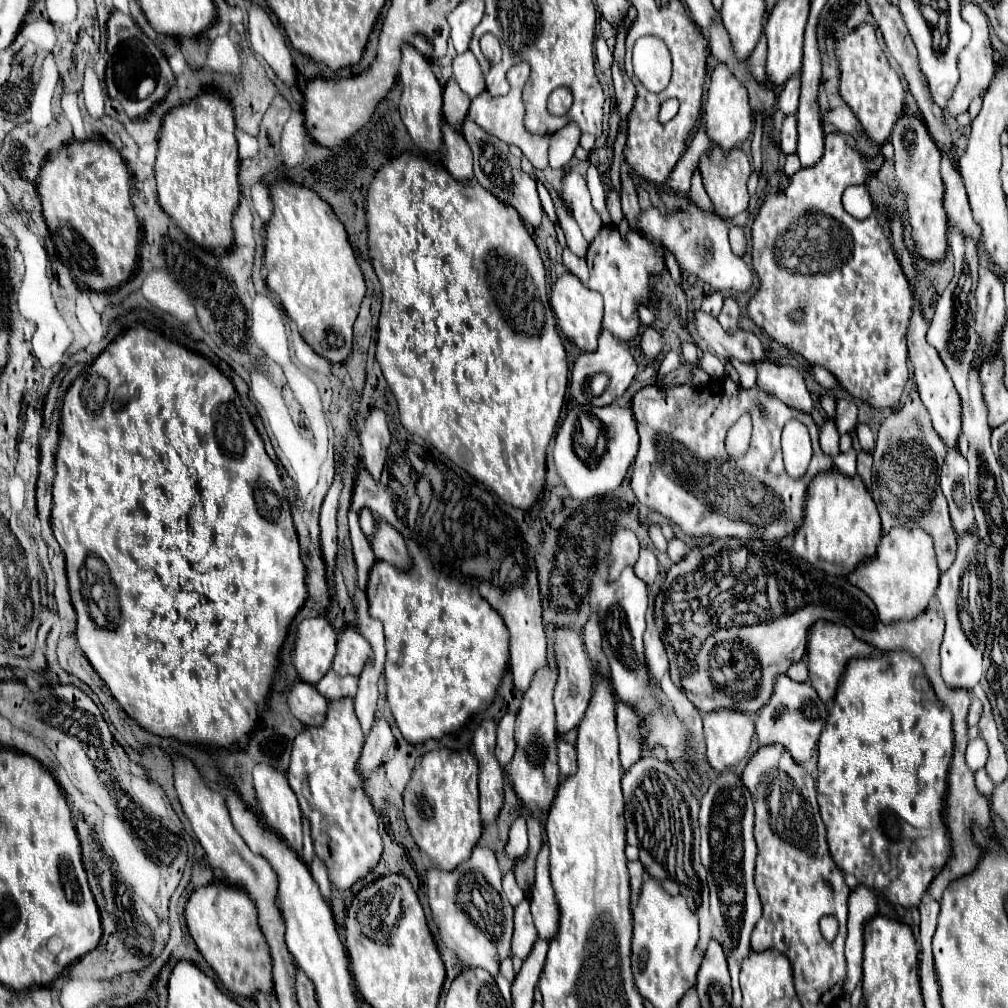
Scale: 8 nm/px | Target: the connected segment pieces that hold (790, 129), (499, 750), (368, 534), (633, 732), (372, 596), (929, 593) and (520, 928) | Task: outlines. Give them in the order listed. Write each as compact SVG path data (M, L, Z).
M787 116L781 128L781 150L783 154L793 154L797 148L797 120L795 116Z
M505 714L497 724L497 748L495 748L495 756L503 768L509 764L515 752L513 730L515 730L515 714Z
M363 508L359 512L359 524L361 524L361 530L363 530L365 538L371 542L373 540L373 532L375 532L375 518L367 508Z
M621 700L617 702L615 712L619 734L619 758L623 770L629 770L641 758L641 722L635 710Z
M407 540L407 546L413 556L413 568L401 572L381 560L375 562L367 584L367 600L371 616L381 620L385 630L385 680L391 714L403 738L411 744L421 744L431 738L439 740L445 734L459 732L473 714L493 704L499 696L501 678L509 666L509 630L499 612L491 608L476 587L453 582L429 566L429 560L419 554L417 544Z
M891 528L891 532L883 534L877 556L865 560L853 574L847 576L847 580L873 600L881 620L913 620L917 614L927 610L939 586L933 538L921 528Z
M523 900L523 902L519 902L519 906L515 906L513 956L519 956L521 960L525 960L535 942L537 942L537 928L535 928L531 912L529 912L529 902Z

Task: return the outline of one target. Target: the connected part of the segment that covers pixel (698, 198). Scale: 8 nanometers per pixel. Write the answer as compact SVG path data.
M695 172L693 176L693 182L691 182L691 192L687 194L687 200L693 200L693 204L701 204L701 208L705 208L705 212L713 212L713 204L703 188L703 182L701 182L701 174Z

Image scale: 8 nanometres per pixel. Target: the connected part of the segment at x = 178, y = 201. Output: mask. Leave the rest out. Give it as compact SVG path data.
M205 92L197 100L173 108L163 118L157 162L155 162L159 204L173 218L173 222L203 250L221 252L221 250L229 250L235 242L233 214L241 200L237 172L239 172L239 156L237 156L233 108L229 100L223 98L219 92Z

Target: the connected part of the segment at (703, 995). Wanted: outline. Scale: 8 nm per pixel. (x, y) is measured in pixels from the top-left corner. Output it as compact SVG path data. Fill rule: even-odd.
M711 938L707 952L703 956L701 968L697 972L697 994L699 1000L711 1000L709 990L719 988L723 994L723 1000L731 998L731 980L729 980L729 970L727 970L727 960L721 944Z

